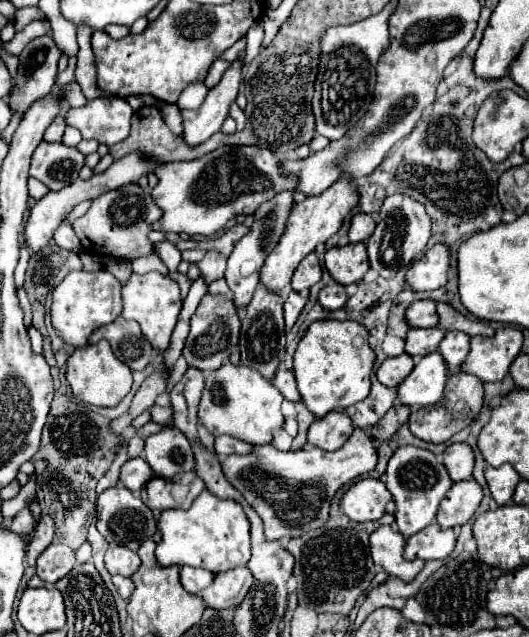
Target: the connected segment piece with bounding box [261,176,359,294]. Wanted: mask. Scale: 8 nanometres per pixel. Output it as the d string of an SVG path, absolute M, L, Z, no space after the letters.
M347 176L337 180L329 190L325 190L325 194L307 196L307 198L299 200L289 214L285 232L283 232L277 248L269 254L269 258L265 260L265 264L261 268L261 282L267 286L267 290L281 294L291 284L293 270L299 266L299 262L309 252L313 252L319 242L327 242L341 228L345 216L355 208L357 200L359 200L359 194Z

